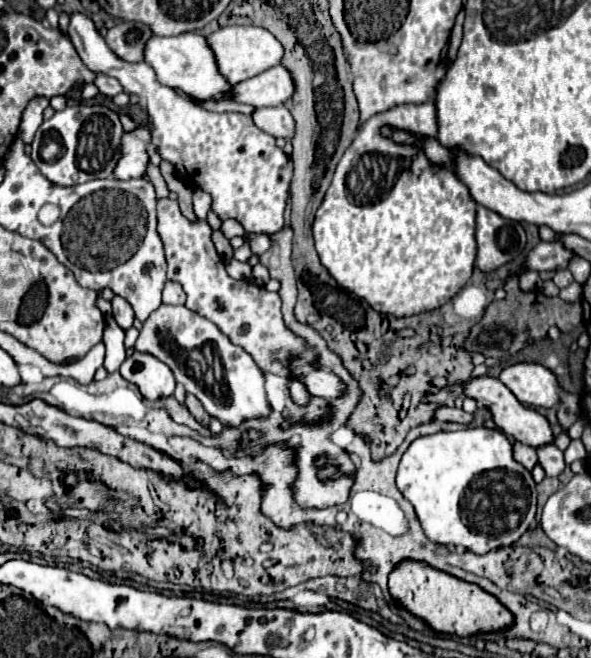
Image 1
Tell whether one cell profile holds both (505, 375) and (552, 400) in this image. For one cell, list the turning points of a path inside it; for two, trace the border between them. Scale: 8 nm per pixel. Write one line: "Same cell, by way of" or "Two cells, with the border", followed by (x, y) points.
Same cell, by way of (520, 372)

